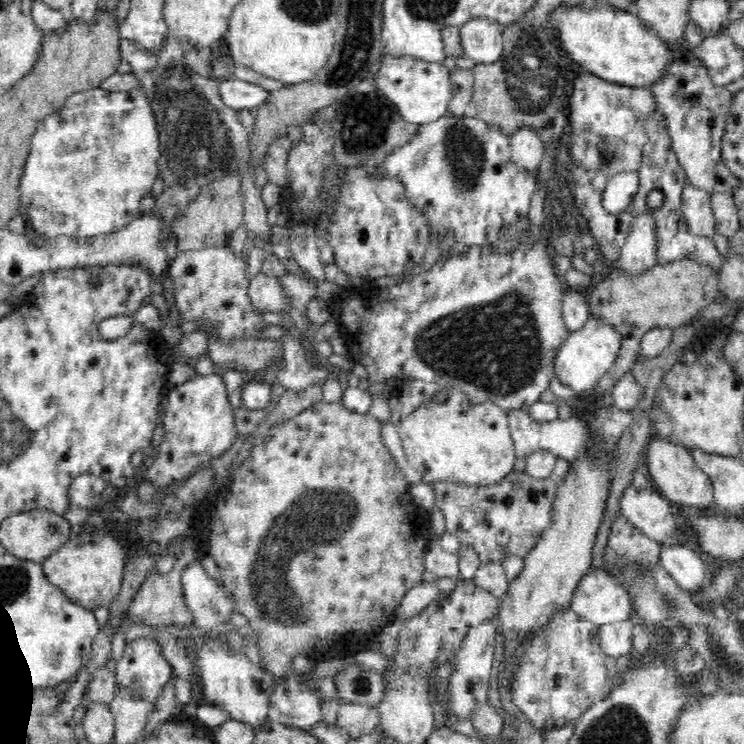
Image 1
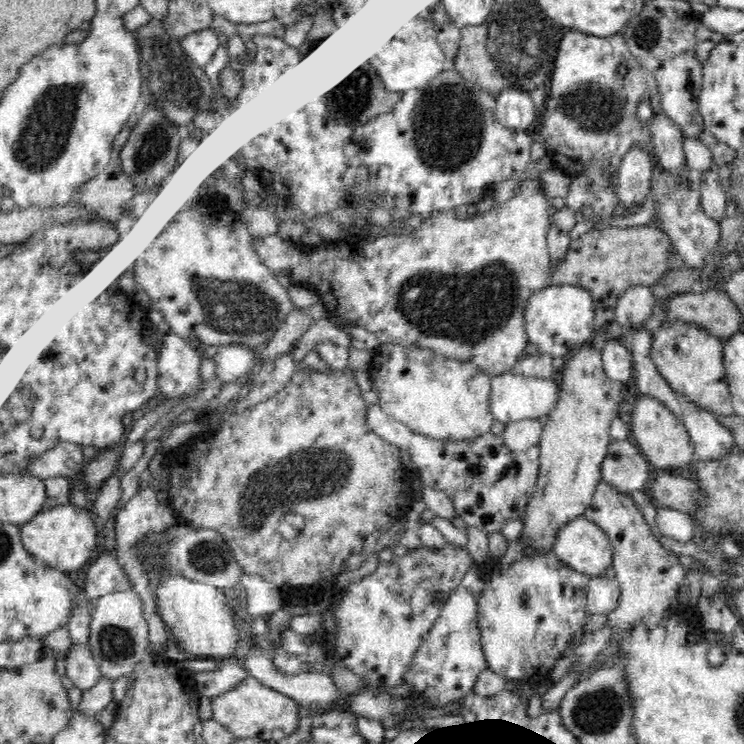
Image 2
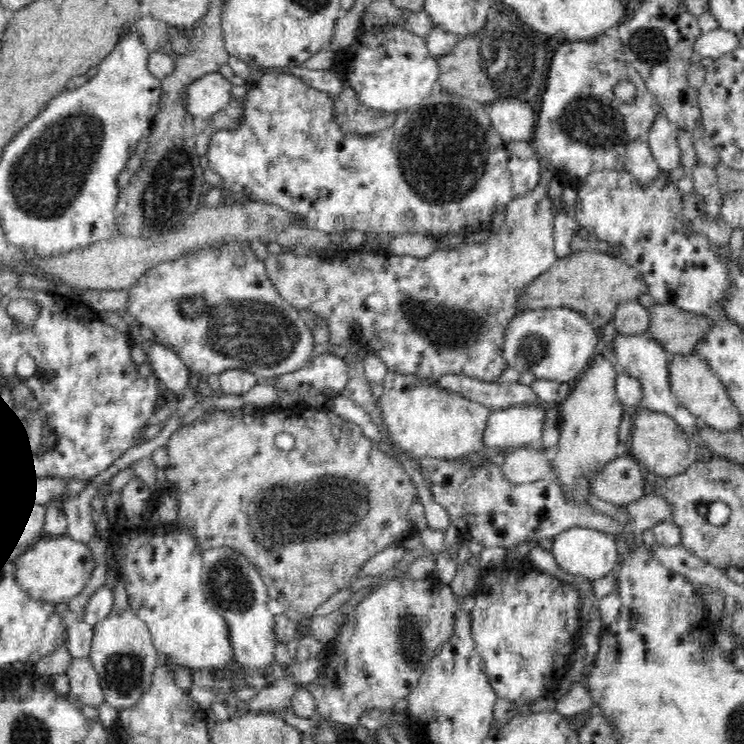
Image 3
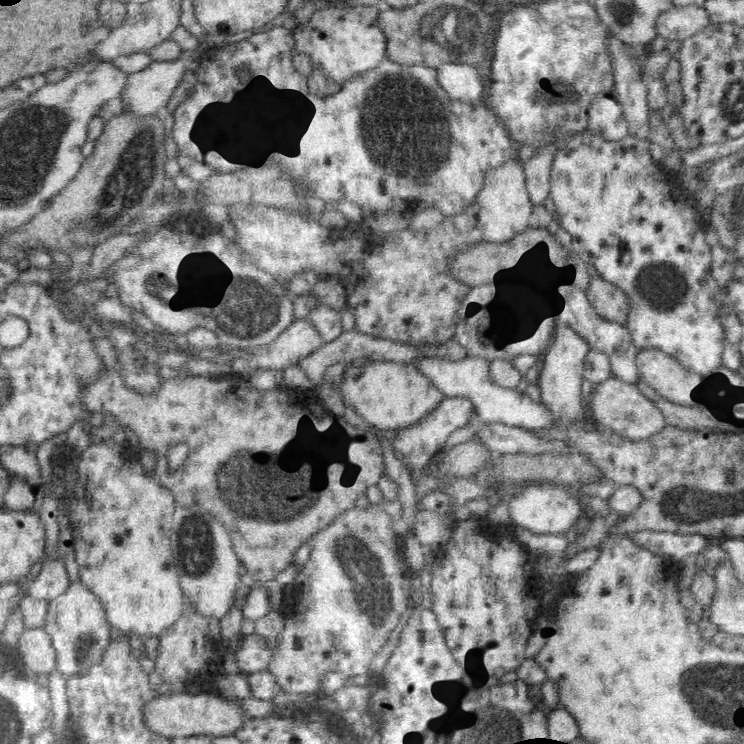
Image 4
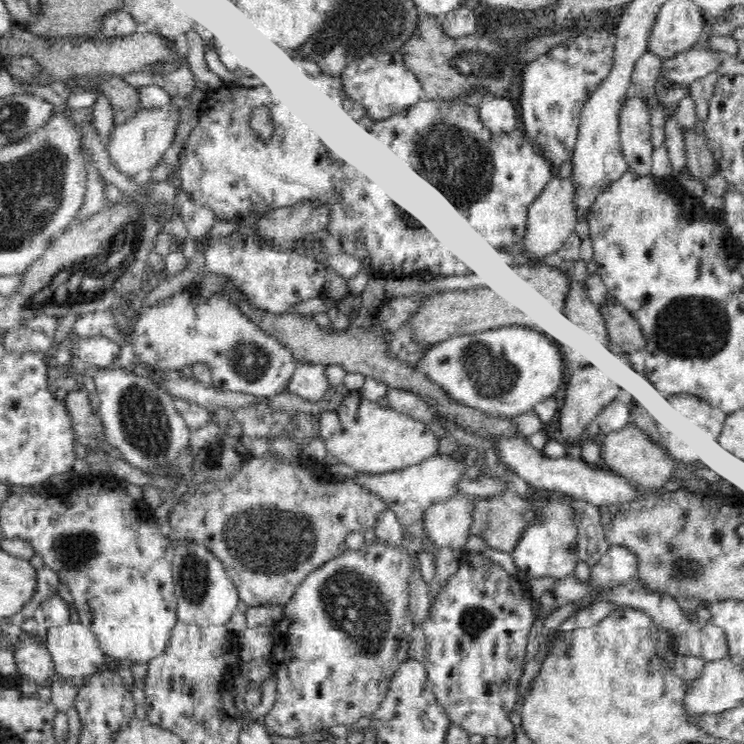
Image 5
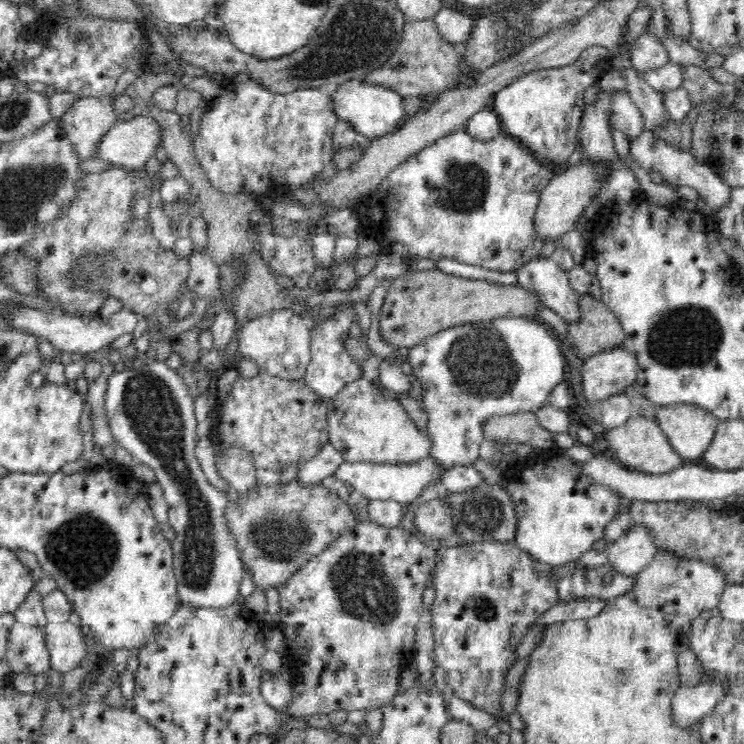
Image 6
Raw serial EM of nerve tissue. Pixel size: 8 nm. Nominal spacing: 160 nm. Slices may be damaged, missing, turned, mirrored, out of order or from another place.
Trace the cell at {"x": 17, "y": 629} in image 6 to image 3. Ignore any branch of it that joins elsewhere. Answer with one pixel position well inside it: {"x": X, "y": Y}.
{"x": 85, "y": 688}

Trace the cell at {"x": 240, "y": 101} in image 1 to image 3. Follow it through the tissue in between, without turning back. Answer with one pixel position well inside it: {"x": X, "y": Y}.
{"x": 206, "y": 97}

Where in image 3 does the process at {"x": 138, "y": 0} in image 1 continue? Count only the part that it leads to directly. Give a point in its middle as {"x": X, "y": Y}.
{"x": 56, "y": 190}

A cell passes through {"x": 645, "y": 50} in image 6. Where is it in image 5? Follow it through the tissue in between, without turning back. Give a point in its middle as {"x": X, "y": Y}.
{"x": 648, "y": 68}

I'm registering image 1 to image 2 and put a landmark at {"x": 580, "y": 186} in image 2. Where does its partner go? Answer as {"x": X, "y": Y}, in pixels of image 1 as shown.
{"x": 595, "y": 230}

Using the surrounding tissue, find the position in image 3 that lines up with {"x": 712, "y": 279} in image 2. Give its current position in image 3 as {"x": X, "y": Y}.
{"x": 716, "y": 296}

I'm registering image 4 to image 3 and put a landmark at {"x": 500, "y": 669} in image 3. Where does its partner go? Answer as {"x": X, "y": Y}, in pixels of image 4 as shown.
{"x": 468, "y": 637}

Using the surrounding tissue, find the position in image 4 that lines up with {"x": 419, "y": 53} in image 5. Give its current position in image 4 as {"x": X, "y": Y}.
{"x": 374, "y": 20}

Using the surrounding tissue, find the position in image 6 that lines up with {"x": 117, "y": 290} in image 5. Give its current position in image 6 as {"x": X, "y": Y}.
{"x": 132, "y": 272}

